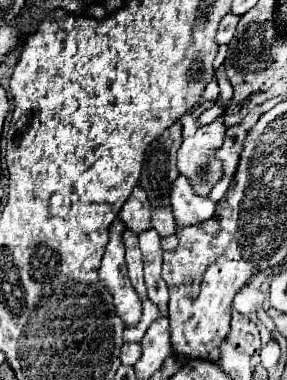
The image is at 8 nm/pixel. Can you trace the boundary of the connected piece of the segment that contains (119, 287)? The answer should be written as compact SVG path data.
M116 218L110 224L110 240L106 244L98 278L110 290L118 318L124 322L126 328L134 328L138 326L142 318L142 302L138 300L138 294L128 278L128 270L124 262L122 230L124 230L124 224Z

